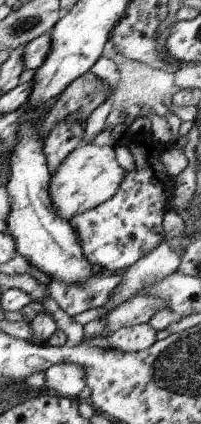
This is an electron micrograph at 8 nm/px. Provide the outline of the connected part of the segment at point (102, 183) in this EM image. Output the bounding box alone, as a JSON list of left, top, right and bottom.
[47,143,126,220]

